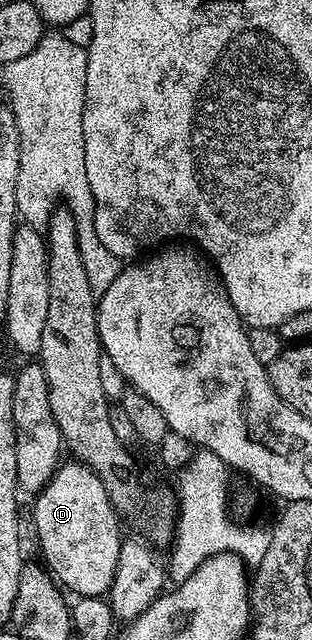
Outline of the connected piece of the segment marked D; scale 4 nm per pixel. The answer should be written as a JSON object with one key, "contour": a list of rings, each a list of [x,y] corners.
{"contour":[[[61,462],[54,477],[35,496],[36,539],[44,554],[43,564],[57,584],[73,596],[107,596],[112,589],[122,542],[121,516],[108,500],[97,475],[84,463]]]}

